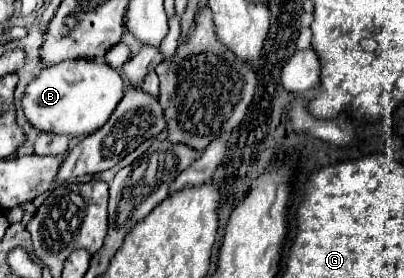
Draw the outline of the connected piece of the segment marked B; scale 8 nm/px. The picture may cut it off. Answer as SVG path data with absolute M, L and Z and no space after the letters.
M77 59L43 69L39 77L35 77L25 87L21 107L27 121L37 131L69 137L87 137L107 123L113 109L121 101L123 91L123 77L107 63L99 63L93 59Z

